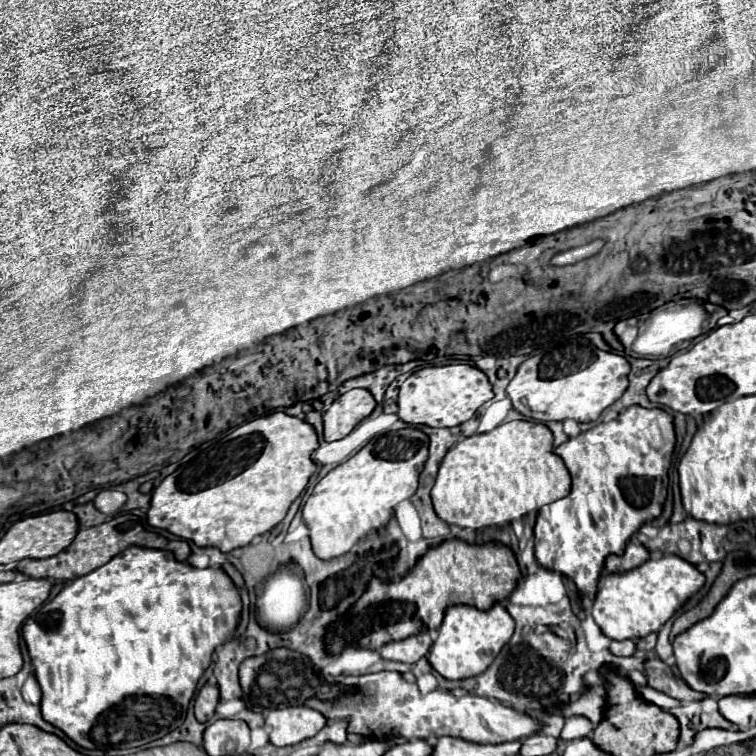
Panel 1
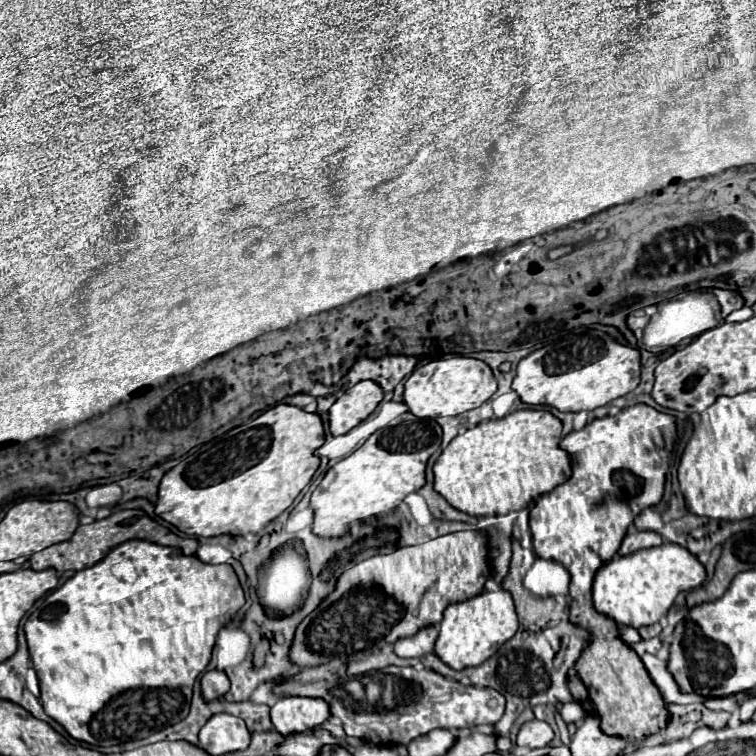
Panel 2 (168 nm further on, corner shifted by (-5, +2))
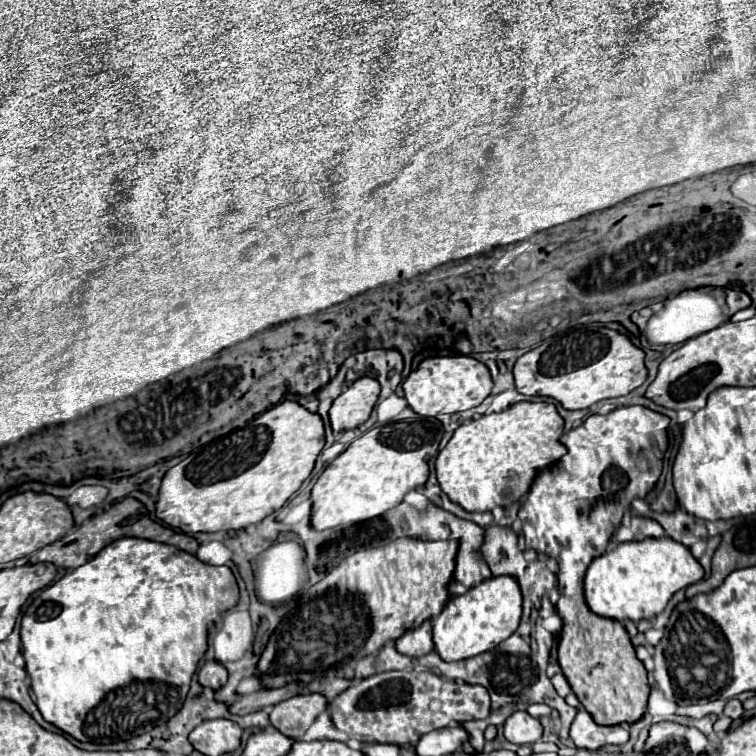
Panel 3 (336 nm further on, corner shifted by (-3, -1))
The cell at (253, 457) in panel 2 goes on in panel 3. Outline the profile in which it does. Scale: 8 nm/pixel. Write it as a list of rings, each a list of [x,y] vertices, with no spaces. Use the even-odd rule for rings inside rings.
[[[285,400],[255,416],[245,428],[217,438],[215,442],[191,452],[185,460],[173,466],[162,479],[155,514],[171,528],[179,528],[185,534],[241,530],[249,524],[259,524],[269,514],[279,510],[289,500],[289,496],[299,490],[303,480],[309,478],[315,460],[325,446],[324,432],[324,424],[319,414],[311,414],[301,404]]]

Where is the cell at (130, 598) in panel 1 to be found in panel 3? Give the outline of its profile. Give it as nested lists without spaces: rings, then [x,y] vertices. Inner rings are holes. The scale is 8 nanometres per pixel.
[[[119,538],[93,560],[43,588],[21,620],[25,670],[43,718],[79,742],[131,740],[169,722],[183,706],[191,676],[207,650],[209,624],[231,610],[239,588],[227,566],[211,566],[175,546]]]

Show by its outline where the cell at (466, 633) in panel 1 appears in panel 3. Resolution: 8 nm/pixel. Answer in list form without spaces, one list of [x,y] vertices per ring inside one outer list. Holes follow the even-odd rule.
[[[511,576],[491,578],[461,596],[453,596],[443,612],[431,620],[433,624],[433,642],[437,654],[445,662],[467,660],[479,656],[499,642],[507,640],[519,626],[521,620],[521,590],[517,580]]]

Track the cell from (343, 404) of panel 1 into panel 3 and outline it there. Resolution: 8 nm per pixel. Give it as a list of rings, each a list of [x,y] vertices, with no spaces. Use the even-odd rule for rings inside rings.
[[[371,376],[357,378],[339,398],[333,400],[329,410],[331,428],[335,434],[343,430],[353,430],[367,422],[371,410],[379,398],[379,382]]]

